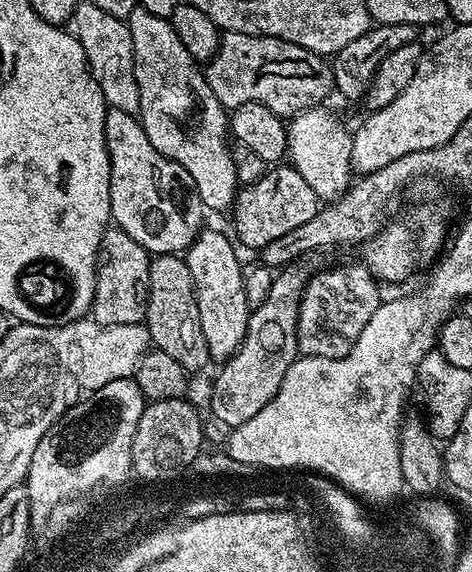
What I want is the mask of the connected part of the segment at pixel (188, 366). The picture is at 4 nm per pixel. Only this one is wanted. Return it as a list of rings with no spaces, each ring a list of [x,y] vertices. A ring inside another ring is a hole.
[[[176,254],[152,256],[146,323],[153,345],[170,354],[185,372],[195,374],[199,368],[210,364],[206,334],[202,334],[202,322],[198,322],[198,302],[187,259]]]

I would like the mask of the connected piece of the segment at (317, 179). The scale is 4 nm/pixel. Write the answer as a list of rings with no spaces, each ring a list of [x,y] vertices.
[[[328,106],[308,108],[291,117],[287,125],[288,155],[291,167],[306,178],[310,190],[324,202],[333,202],[353,183],[352,132],[344,129],[344,124],[328,109]]]

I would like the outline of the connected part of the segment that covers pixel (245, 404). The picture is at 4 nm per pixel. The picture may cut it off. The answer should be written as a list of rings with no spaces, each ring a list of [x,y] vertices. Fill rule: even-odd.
[[[285,266],[273,275],[270,294],[262,306],[251,309],[246,334],[233,356],[219,365],[220,373],[212,384],[212,412],[228,424],[229,429],[237,428],[242,422],[250,422],[282,386],[286,370],[298,359],[296,331],[298,310],[304,286],[309,273],[299,272],[296,266]]]

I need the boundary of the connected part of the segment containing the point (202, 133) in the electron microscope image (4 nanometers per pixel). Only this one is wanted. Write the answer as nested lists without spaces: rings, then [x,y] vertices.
[[[139,6],[129,13],[126,23],[130,30],[130,38],[134,42],[134,78],[138,78],[138,94],[140,95],[140,110],[138,119],[146,130],[146,138],[154,145],[154,150],[182,166],[200,195],[200,203],[209,213],[227,213],[236,203],[238,181],[236,167],[230,147],[228,130],[229,113],[214,98],[214,90],[206,82],[201,65],[182,46],[182,38],[172,29],[171,20],[163,20]]]

